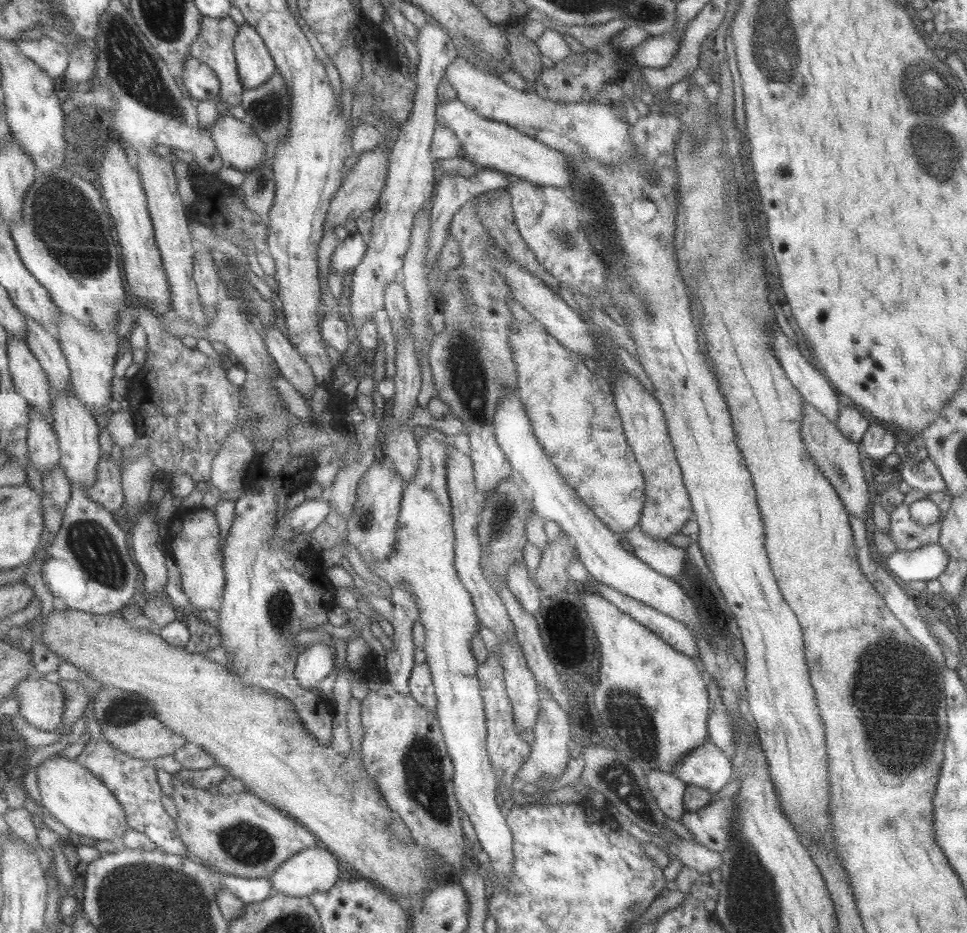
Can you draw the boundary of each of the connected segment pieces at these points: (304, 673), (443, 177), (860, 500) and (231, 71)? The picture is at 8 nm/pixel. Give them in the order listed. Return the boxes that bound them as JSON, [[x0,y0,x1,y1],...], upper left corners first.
[[296,642,335,690],[427,168,521,275],[799,402,867,522],[190,16,246,106]]

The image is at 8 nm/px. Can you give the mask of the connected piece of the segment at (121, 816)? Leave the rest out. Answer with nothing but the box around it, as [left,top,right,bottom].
[36,755,128,841]

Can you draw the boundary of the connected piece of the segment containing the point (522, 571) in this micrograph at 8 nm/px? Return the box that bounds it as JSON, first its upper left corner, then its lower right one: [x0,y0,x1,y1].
[508,560,541,614]

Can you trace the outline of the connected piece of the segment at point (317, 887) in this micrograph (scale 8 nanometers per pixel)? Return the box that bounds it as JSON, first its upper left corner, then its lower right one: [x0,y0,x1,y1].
[269,848,341,896]

